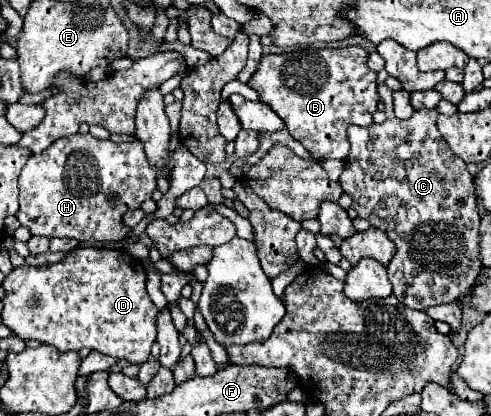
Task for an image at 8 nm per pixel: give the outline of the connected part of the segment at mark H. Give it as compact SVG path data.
M74 134L56 140L42 154L32 154L22 168L18 182L20 210L16 218L22 226L30 228L34 236L74 238L78 242L122 242L130 232L130 228L122 224L122 216L152 198L152 192L156 190L156 172L150 166L140 140L116 144L112 140L96 140L92 134Z

